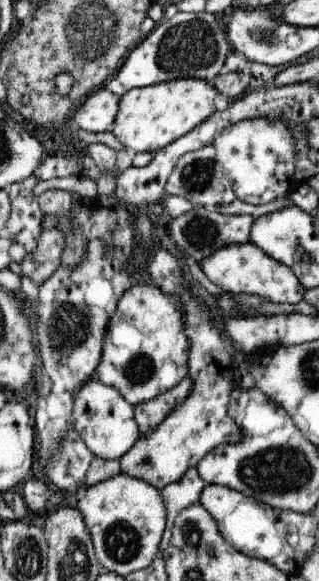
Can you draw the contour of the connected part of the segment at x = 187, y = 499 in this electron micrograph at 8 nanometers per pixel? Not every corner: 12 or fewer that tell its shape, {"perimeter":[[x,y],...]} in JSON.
{"perimeter":[[197,469],[160,490],[165,508],[165,530],[159,551],[168,547],[175,516],[197,505],[206,482]]}

